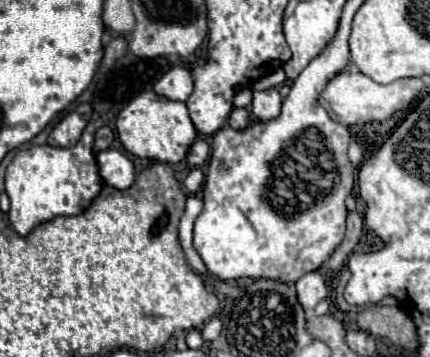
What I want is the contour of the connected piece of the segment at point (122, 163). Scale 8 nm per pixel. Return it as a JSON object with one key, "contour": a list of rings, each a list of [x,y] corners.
{"contour":[[[109,148],[109,150],[99,152],[97,164],[99,164],[99,172],[101,172],[101,178],[105,180],[105,184],[109,184],[117,190],[129,188],[135,180],[133,162],[119,150]]]}

